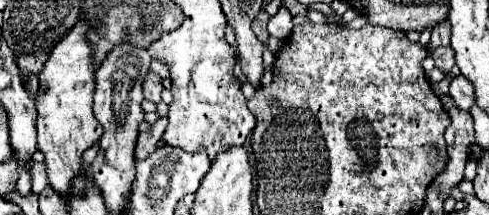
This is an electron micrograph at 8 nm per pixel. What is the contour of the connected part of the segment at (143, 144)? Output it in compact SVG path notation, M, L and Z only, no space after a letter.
M166 117L158 119L158 121L150 127L150 131L146 131L146 133L140 133L140 135L138 135L136 161L142 161L142 159L146 159L148 155L152 155L152 153L154 153L154 149L156 149L156 145L158 145L160 137L162 137L162 133L164 133L164 129L166 129Z

